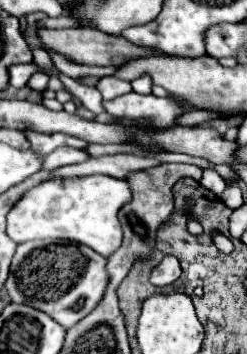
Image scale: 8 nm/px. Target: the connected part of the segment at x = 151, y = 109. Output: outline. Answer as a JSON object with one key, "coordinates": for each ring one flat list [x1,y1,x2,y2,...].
{"coordinates":[[135,91,111,101,103,101,103,109,127,121,149,117,153,121,153,127,171,127,175,125,175,119,183,113,181,103,171,97,161,99,155,95,139,95]]}

